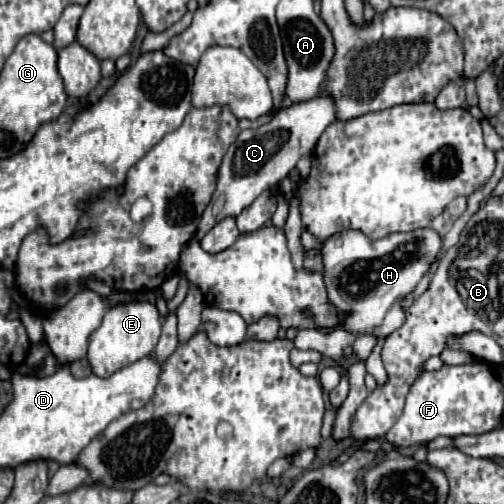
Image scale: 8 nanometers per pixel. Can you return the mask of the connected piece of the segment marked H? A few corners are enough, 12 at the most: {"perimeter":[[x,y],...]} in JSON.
{"perimeter":[[432,228],[326,240],[322,276],[346,332],[380,340],[440,252]]}

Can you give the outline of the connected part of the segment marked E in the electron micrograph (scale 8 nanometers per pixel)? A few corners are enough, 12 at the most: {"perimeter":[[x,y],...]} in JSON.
{"perimeter":[[152,302],[112,306],[90,336],[92,372],[110,376],[152,354]]}

